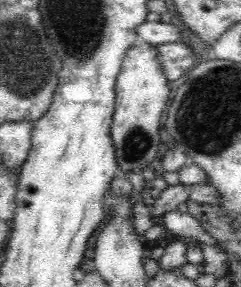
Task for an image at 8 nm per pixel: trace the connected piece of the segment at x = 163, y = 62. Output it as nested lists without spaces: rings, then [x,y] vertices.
[[[182,41],[153,46],[153,58],[167,81],[176,81],[192,65],[191,49]]]

